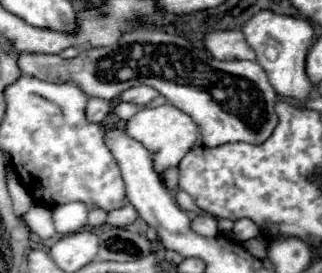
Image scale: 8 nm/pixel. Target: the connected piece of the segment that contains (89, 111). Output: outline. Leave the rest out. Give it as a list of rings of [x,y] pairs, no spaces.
[[[90,99],[86,107],[86,115],[92,123],[102,123],[110,111],[112,111],[112,101],[106,99]]]

